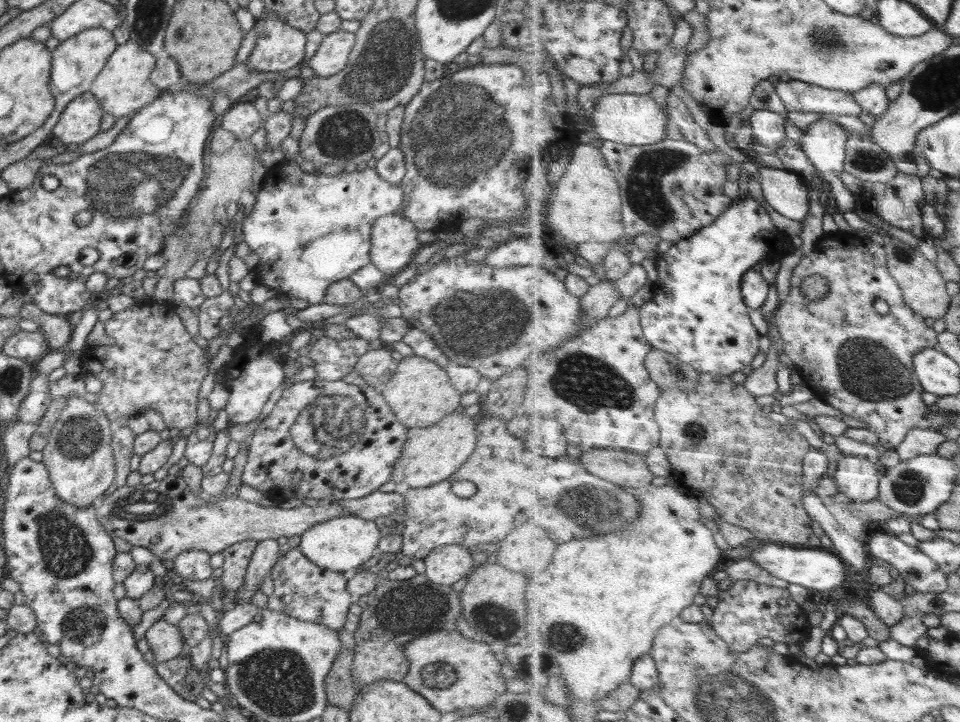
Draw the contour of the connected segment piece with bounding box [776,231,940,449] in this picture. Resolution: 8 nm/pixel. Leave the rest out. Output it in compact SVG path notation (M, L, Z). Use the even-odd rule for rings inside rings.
M837 231L835 233L830 233L823 235L814 246L814 250L803 258L801 263L796 267L791 278L791 292L788 298L780 305L776 319L777 326L780 330L782 339L784 340L784 351L790 359L793 361L796 369L799 371L803 382L805 382L811 390L815 393L815 396L818 399L821 399L825 403L831 404L835 408L838 408L842 413L855 417L856 419L866 422L869 425L869 428L875 431L880 435L881 444L886 449L898 448L902 445L911 432L920 426L923 426L926 423L926 416L931 406L926 405L924 402L924 392L927 391L924 388L923 381L919 379L919 376L916 374L916 355L919 352L926 350L927 348L938 348L940 349L939 333L930 328L926 324L926 317L919 312L916 312L915 309L908 305L907 298L904 297L904 290L900 287L899 280L895 279L895 276L892 276L891 267L889 262L889 256L886 246L882 246L873 242L870 237L860 237L855 232L842 232ZM821 274L826 278L829 278L830 282L830 293L824 301L810 301L806 299L806 296L802 296L801 286L802 282L805 281L810 276ZM878 300L884 300L890 305L889 313L880 314L876 310L876 302Z

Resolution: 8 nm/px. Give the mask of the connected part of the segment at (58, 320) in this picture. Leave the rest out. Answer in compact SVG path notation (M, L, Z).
M26 308L26 319L36 322L43 333L45 346L51 350L62 350L66 347L73 333L73 325L60 315L44 311L36 314L32 308Z

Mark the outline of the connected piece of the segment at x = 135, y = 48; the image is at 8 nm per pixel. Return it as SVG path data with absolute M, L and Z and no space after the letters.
M129 40L124 44L117 44L116 50L93 80L89 91L99 100L105 113L110 113L116 118L130 117L139 108L160 96L160 88L149 79L156 61L151 52L135 42Z

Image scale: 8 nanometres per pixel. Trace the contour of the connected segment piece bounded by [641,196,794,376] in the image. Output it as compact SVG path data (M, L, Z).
M748 196L742 201L734 202L732 207L724 213L719 220L716 220L716 223L712 224L711 227L691 236L690 239L682 240L682 242L673 245L665 254L662 253L657 256L655 264L659 271L659 279L652 285L654 296L651 298L651 301L641 306L643 329L647 339L651 341L654 347L674 354L674 356L677 356L680 360L694 365L702 373L716 372L730 376L731 374L736 374L736 372L744 370L746 366L750 366L750 364L754 362L754 358L758 356L758 352L760 352L760 338L762 338L762 334L751 317L752 308L750 308L742 298L742 280L744 276L746 276L758 262L762 262L766 256L767 259L770 260L781 260L784 256L791 254L794 250L791 241L792 238L783 234L782 230L772 222L772 216L768 214L768 210L766 210L758 200Z

